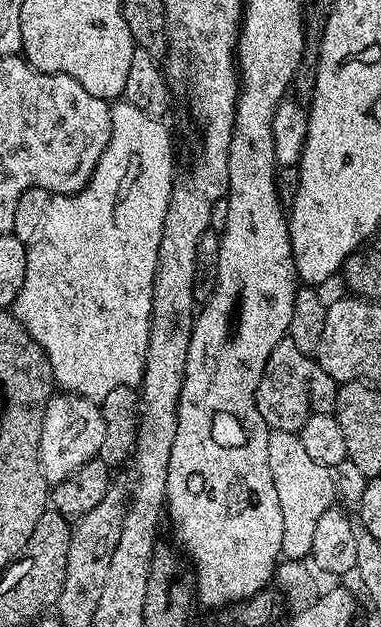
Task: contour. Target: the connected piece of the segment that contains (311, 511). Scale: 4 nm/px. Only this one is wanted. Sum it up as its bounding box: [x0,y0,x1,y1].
[269,430,336,560]

